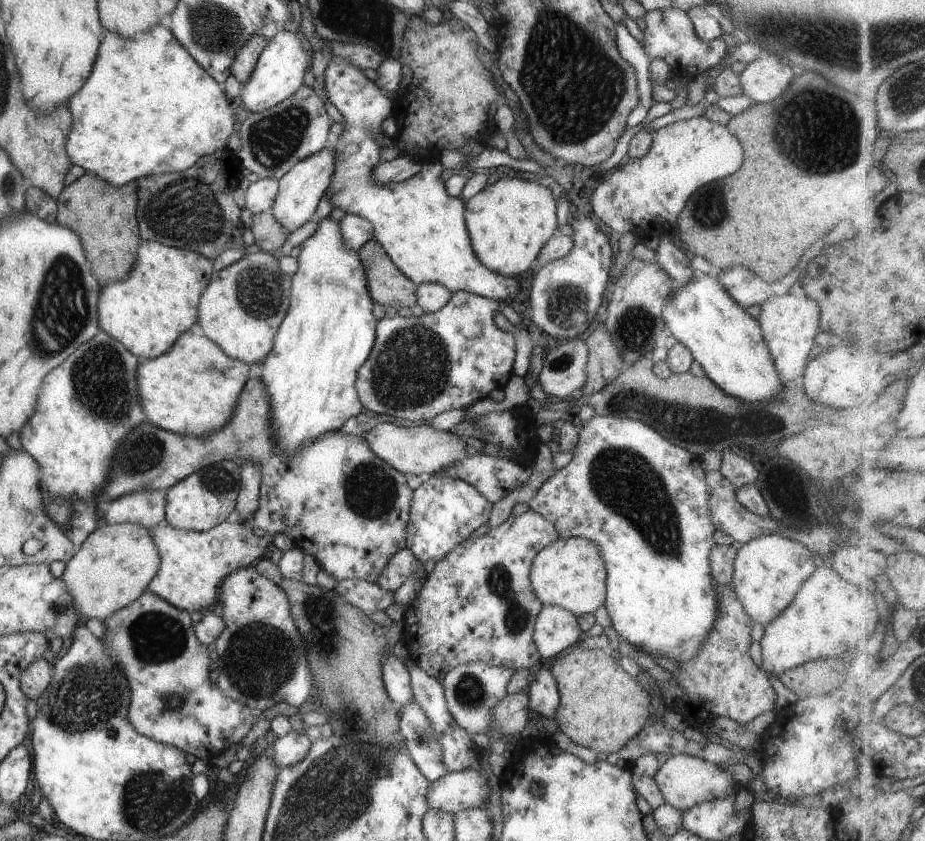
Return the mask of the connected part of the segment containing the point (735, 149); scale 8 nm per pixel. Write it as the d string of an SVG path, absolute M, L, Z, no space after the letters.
M701 116L675 121L652 134L648 151L640 159L626 159L601 177L590 196L591 208L611 230L629 231L640 241L675 231L677 216L688 196L705 183L733 174L743 160L741 143L726 125Z

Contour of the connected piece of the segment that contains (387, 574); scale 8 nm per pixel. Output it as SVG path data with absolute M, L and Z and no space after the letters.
M405 547L391 556L375 583L393 594L408 576L421 570L422 562L417 560L411 550Z

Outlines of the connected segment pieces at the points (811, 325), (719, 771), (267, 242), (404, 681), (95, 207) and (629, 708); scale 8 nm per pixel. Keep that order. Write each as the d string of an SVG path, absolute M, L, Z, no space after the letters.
M788 292L780 296L768 298L760 304L756 320L759 323L763 342L772 356L776 373L783 383L791 385L806 364L807 354L813 346L813 338L818 333L819 307L817 302L805 294Z
M684 754L671 755L661 766L658 766L653 777L664 802L679 811L684 811L703 801L727 797L735 786L739 786L729 772L719 765Z
M271 210L252 215L250 230L254 244L266 253L280 248L288 237L288 232L272 216Z
M391 651L382 661L382 683L389 698L397 706L406 705L412 699L410 674L403 659L393 655Z
M86 172L66 185L55 198L58 206L56 222L77 234L99 286L124 279L135 262L135 252L141 242L136 217L136 190L136 181L112 187L108 182Z
M575 647L550 666L558 688L554 719L575 744L591 748L601 758L618 751L650 718L650 694L609 654L601 649Z

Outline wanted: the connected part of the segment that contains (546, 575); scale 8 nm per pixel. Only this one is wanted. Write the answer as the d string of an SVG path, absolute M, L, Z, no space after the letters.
M559 537L544 546L531 561L529 580L542 605L564 608L576 617L603 606L606 595L606 568L593 541L581 537Z

